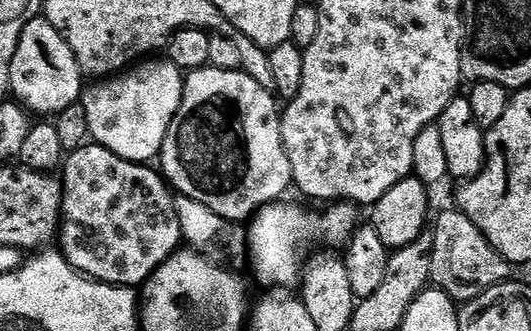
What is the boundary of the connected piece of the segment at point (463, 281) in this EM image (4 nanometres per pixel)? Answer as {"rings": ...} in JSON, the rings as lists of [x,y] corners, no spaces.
{"rings":[[[458,208],[447,209],[433,221],[433,267],[431,285],[445,291],[457,303],[477,299],[489,287],[499,285],[512,276],[513,266],[477,231],[477,227]]]}

